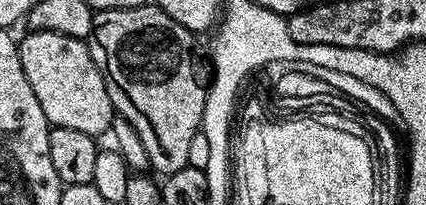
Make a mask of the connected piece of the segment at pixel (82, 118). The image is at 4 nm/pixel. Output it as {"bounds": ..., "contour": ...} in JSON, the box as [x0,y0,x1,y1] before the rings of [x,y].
{"bounds":[18,30,114,137],"contour":[[[29,30],[27,34],[18,43],[22,73],[26,73],[26,81],[30,81],[30,89],[34,89],[34,97],[38,97],[49,124],[78,129],[93,137],[100,137],[103,131],[105,134],[111,128],[114,112],[106,81],[90,57],[87,42],[53,31]]]}

